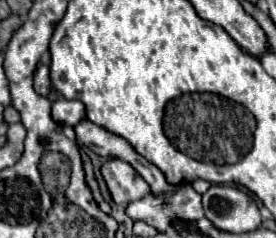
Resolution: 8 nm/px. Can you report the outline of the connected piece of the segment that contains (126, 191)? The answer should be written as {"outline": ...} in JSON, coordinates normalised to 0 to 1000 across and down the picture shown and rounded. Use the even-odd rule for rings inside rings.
{"outline":[[[399,664],[370,697],[370,739],[420,857],[464,857],[522,832],[522,815],[543,815],[543,782],[522,748],[507,748],[507,731],[493,731],[493,714],[449,672]]]}

